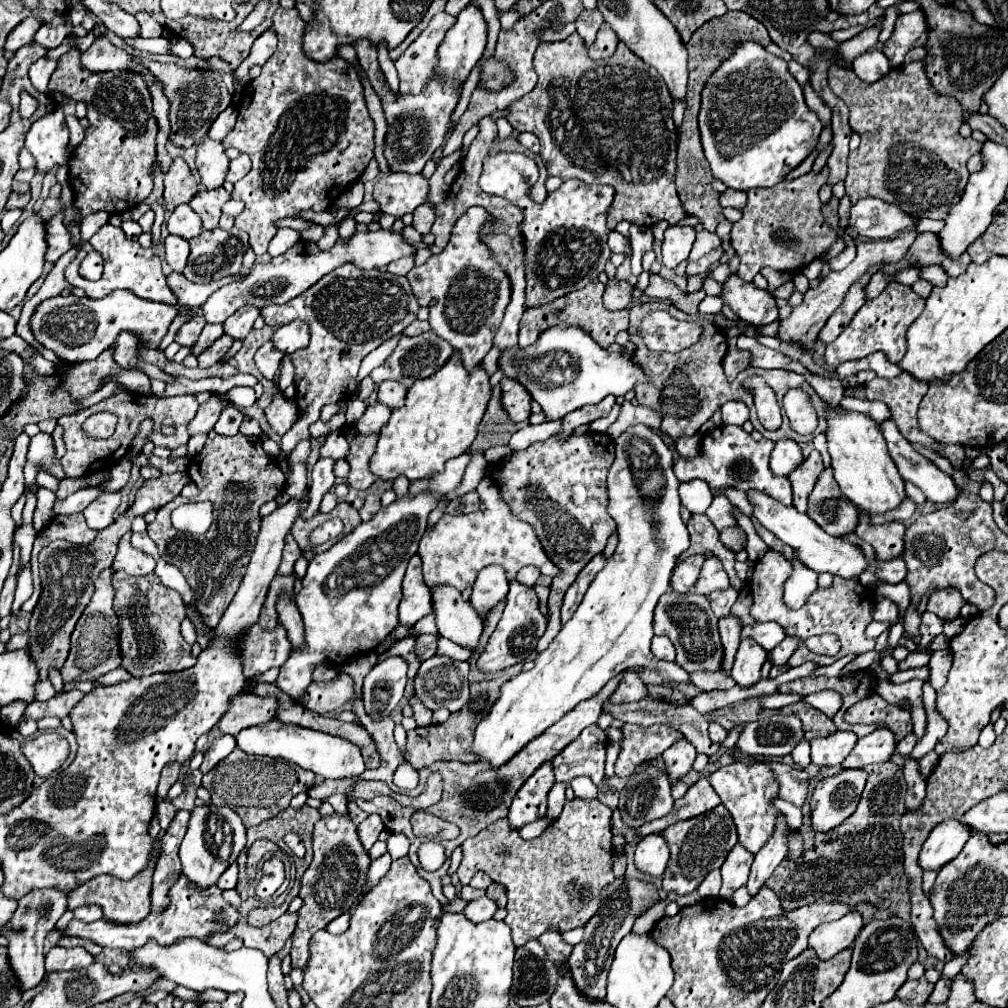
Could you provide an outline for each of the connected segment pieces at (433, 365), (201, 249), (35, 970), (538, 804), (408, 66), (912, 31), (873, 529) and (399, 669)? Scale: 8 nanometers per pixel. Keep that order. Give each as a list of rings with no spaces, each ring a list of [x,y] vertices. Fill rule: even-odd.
[[[428,331],[428,333],[422,333],[422,335],[416,335],[416,337],[402,337],[396,345],[396,349],[392,351],[392,355],[386,359],[386,363],[378,369],[374,369],[370,373],[370,377],[376,381],[376,383],[382,383],[386,379],[394,379],[394,381],[400,381],[404,383],[406,387],[410,387],[414,381],[418,379],[426,379],[430,377],[432,373],[436,373],[442,365],[446,365],[448,357],[452,357],[454,349],[448,345],[448,341],[440,339],[436,333]]]
[[[220,227],[200,233],[198,237],[190,239],[190,257],[188,257],[188,265],[184,269],[184,277],[192,283],[210,283],[228,275],[236,275],[238,269],[242,267],[242,255],[248,249],[248,233],[232,227],[230,231],[224,231]]]
[[[58,889],[30,891],[28,895],[24,895],[18,901],[18,909],[16,909],[12,921],[4,927],[2,935],[6,935],[10,939],[8,959],[10,959],[12,971],[16,973],[20,993],[34,989],[42,981],[42,977],[44,977],[44,953],[42,953],[44,939],[46,939],[48,931],[54,929],[56,921],[64,915],[66,903],[68,903],[68,893],[66,891],[58,891]]]
[[[544,763],[522,785],[520,793],[516,793],[516,797],[510,805],[510,813],[508,813],[510,829],[520,829],[522,825],[542,819],[546,815],[546,795],[552,789],[552,785],[554,785],[552,765]]]
[[[438,13],[432,17],[428,27],[420,37],[406,49],[406,53],[396,61],[396,71],[400,75],[402,93],[418,95],[428,79],[434,77],[436,49],[444,39],[444,33],[456,23],[456,17],[448,13]]]
[[[920,11],[900,15],[896,19],[896,27],[892,31],[892,37],[884,43],[882,53],[888,57],[892,67],[900,67],[904,61],[904,55],[912,47],[922,47],[928,41],[928,27],[926,17]]]
[[[860,511],[860,521],[856,527],[856,537],[870,543],[874,547],[874,553],[888,561],[892,557],[900,557],[904,551],[904,531],[906,525],[900,521],[890,521],[882,525],[872,525],[870,515]]]
[[[390,657],[364,677],[362,701],[370,717],[388,717],[394,711],[406,687],[406,669],[402,657]]]

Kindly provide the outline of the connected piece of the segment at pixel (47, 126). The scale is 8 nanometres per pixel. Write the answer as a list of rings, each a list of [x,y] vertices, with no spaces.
[[[56,107],[54,113],[34,121],[26,135],[26,149],[36,157],[36,169],[40,173],[46,173],[56,165],[66,165],[66,145],[68,127],[64,123],[62,107]]]

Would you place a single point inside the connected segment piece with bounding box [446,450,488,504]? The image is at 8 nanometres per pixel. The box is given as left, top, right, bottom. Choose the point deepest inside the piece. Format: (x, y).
(475, 471)

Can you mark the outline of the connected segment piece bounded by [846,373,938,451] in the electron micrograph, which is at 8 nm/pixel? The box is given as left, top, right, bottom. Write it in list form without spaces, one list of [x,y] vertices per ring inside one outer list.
[[[902,373],[902,375],[894,377],[894,379],[880,379],[880,377],[876,377],[876,379],[870,381],[868,385],[864,385],[862,389],[848,389],[846,393],[848,393],[848,395],[856,395],[856,397],[860,397],[860,399],[870,399],[870,401],[882,401],[882,403],[886,403],[888,409],[892,411],[892,421],[898,425],[900,433],[902,433],[910,443],[922,443],[922,445],[930,447],[932,451],[936,451],[938,443],[936,443],[932,437],[928,437],[928,435],[920,429],[918,417],[916,417],[918,405],[920,405],[920,401],[922,401],[922,397],[926,395],[926,391],[928,391],[928,385],[924,385],[922,381],[916,381],[916,379],[910,377],[908,373]]]

